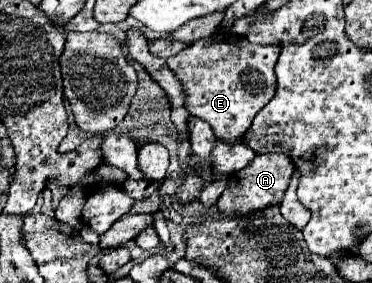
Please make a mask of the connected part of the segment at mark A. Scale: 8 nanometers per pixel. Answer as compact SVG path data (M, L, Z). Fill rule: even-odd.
M260 154L246 168L228 176L228 186L222 192L216 206L224 216L252 214L252 212L262 212L268 206L280 206L292 174L294 166L286 154Z

